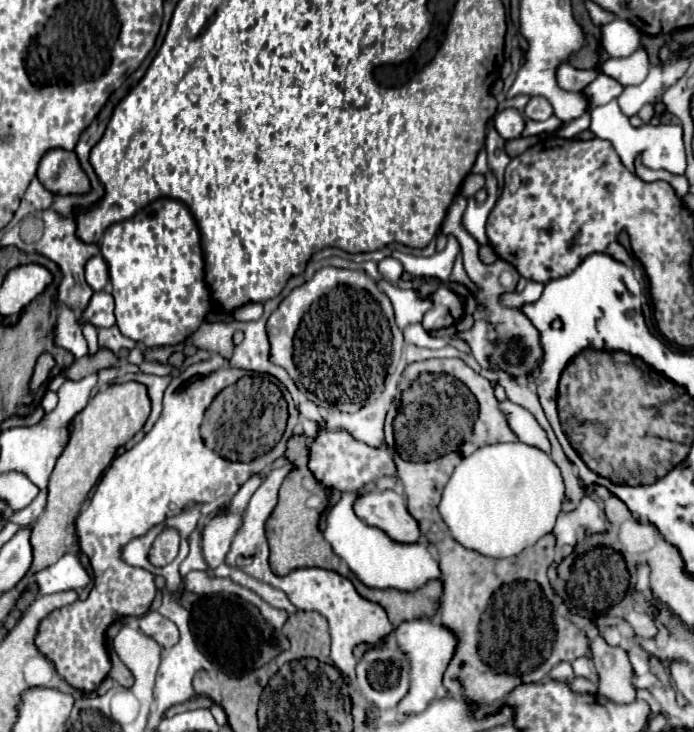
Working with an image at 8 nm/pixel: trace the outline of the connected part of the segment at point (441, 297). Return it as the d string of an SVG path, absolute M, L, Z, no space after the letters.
M441 284L440 288L432 296L434 308L424 314L422 326L428 332L448 328L452 324L458 324L464 316L464 298L452 292L448 286Z

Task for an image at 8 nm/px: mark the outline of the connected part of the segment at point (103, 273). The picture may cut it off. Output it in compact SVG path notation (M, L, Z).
M98 254L88 260L86 264L86 282L98 292L108 288L108 264L104 264L104 258Z

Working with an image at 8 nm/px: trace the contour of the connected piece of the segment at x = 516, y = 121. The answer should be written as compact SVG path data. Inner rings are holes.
M506 108L504 112L498 112L494 116L494 126L498 130L498 134L504 138L504 140L512 140L512 138L520 138L522 136L522 130L524 130L524 116L514 110L514 108Z

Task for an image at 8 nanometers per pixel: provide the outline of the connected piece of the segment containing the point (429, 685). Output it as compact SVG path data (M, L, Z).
M412 620L412 622L402 622L396 630L396 642L400 644L400 652L408 656L410 662L410 686L408 686L408 696L400 700L398 712L402 714L418 714L428 708L428 704L442 694L442 674L446 672L448 662L454 656L456 650L456 636L440 626L434 620Z

